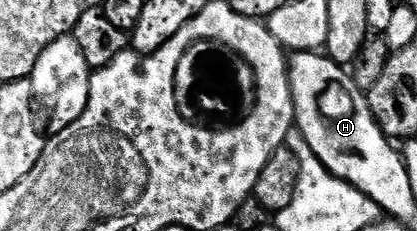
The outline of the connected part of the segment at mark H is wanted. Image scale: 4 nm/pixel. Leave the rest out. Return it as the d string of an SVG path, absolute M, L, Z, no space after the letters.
M319 52L294 53L289 67L295 128L324 166L343 180L343 152L363 152L363 144L384 144L389 138L377 126L365 93L356 86L346 67Z

